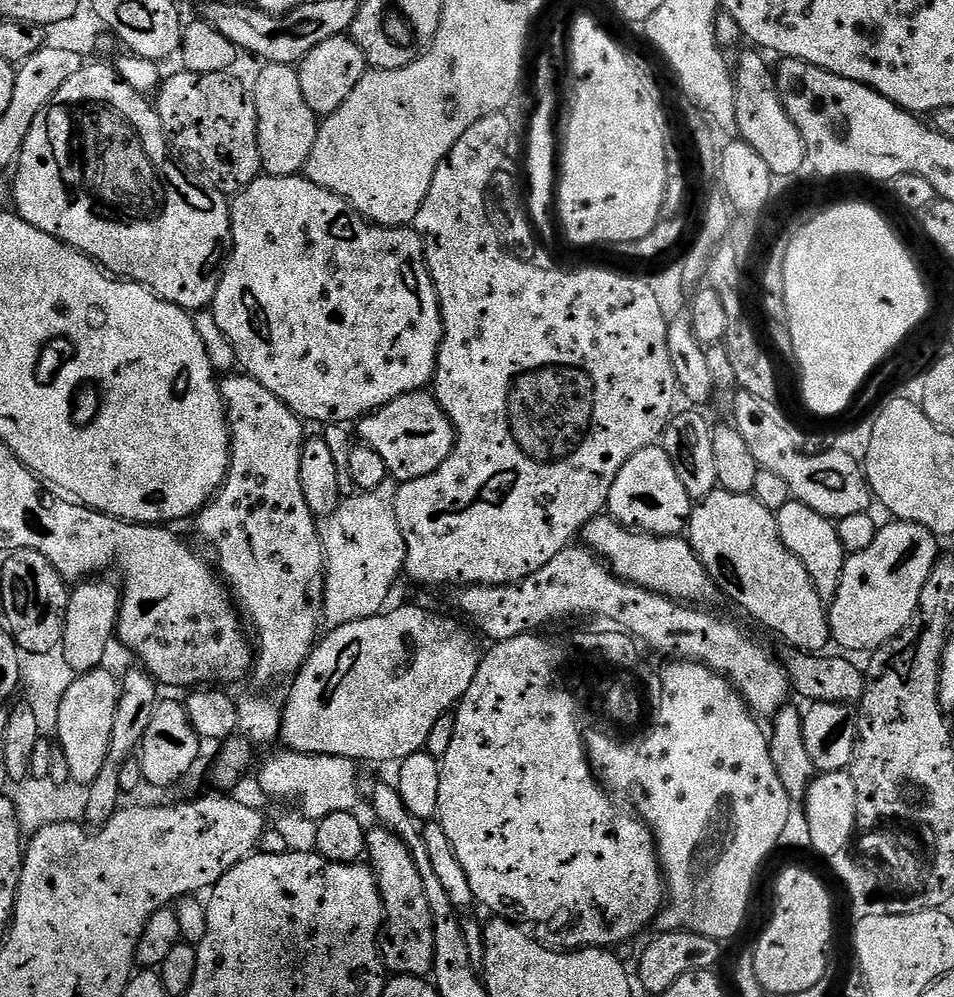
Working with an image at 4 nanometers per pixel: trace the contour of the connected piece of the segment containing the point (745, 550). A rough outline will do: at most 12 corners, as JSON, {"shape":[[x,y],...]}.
{"shape":[[723,490],[686,539],[712,583],[797,652],[830,644],[826,601],[775,512]]}

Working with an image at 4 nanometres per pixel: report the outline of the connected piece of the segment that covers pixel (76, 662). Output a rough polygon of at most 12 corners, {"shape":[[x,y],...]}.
{"shape":[[108,578],[71,589],[62,655],[76,674],[105,663],[120,623]]}

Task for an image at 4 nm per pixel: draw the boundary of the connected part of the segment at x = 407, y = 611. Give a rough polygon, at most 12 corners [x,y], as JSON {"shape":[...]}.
{"shape":[[415,608],[338,624],[291,681],[285,749],[401,762],[482,648]]}

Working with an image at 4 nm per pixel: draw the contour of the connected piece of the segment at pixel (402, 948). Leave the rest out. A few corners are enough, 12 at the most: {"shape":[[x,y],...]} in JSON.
{"shape":[[379,826],[366,860],[384,907],[389,973],[427,977],[434,922],[422,874]]}

